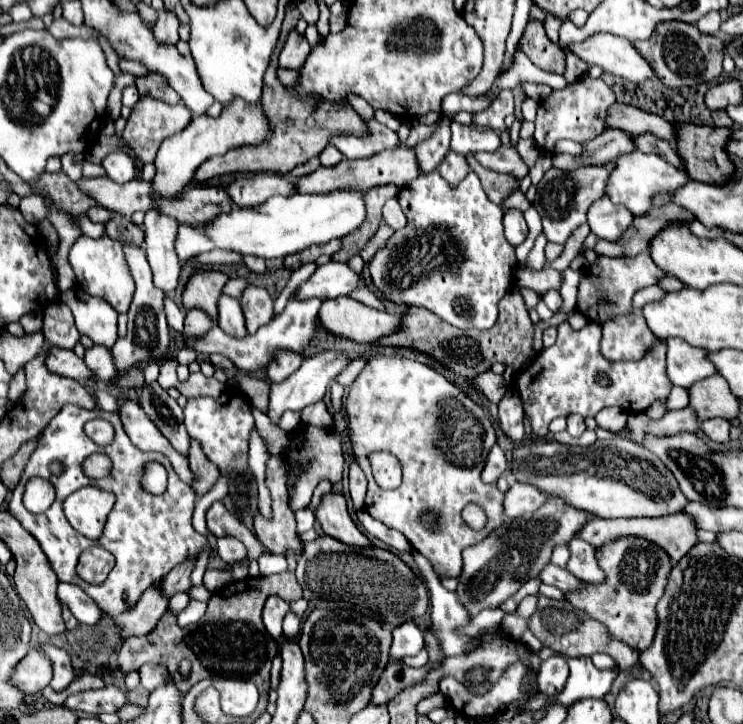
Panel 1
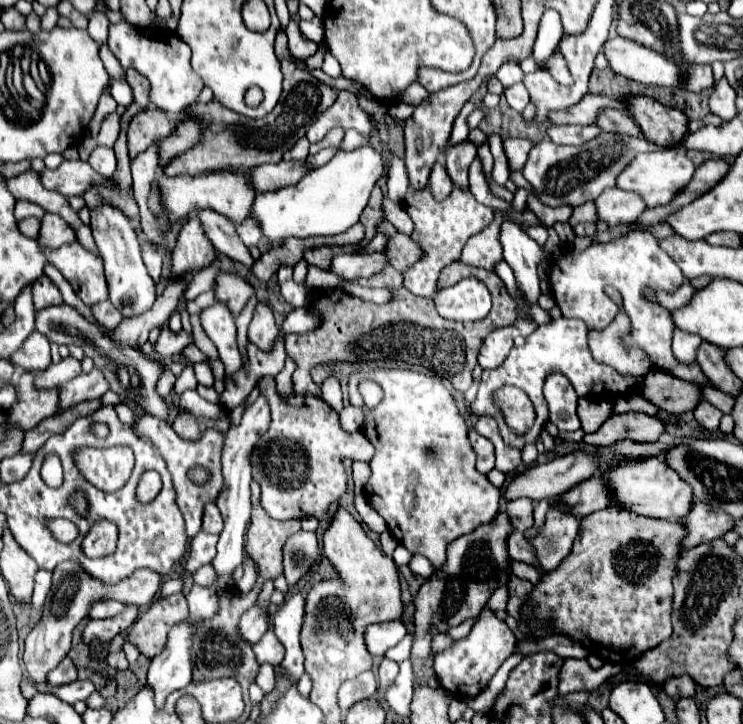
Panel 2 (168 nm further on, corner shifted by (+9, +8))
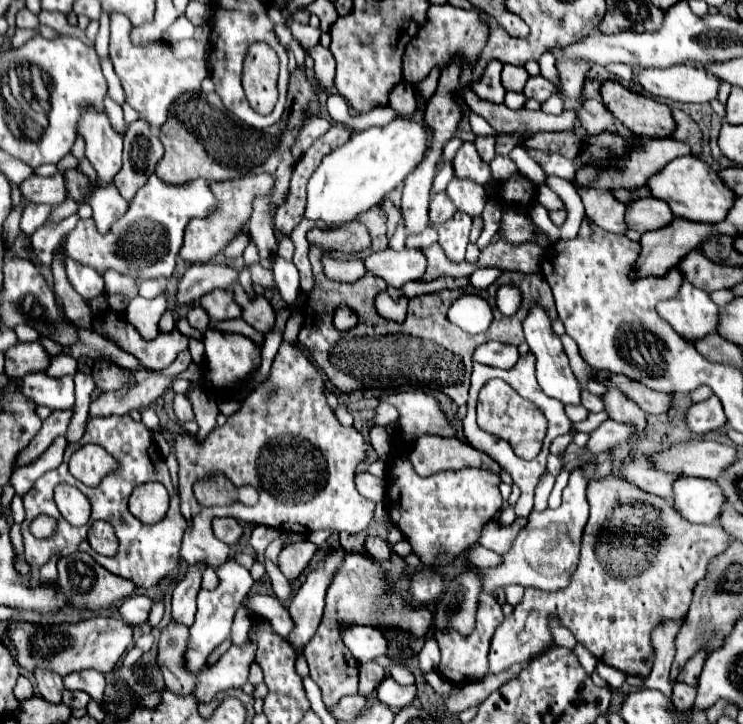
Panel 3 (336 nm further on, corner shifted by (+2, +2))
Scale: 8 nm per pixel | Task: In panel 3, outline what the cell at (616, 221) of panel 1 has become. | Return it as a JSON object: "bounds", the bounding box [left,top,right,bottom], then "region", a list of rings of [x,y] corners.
{"bounds":[626,197,674,233],"region":[[[656,197],[638,199],[634,203],[628,203],[626,207],[628,229],[636,229],[640,233],[660,229],[662,225],[668,225],[672,219],[674,219],[674,213],[666,205],[666,201]]]}

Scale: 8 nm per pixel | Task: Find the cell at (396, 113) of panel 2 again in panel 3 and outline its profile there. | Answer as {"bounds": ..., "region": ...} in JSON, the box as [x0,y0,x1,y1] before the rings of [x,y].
{"bounds":[415,69,440,99],"region":[[[433,69],[428,77],[416,84],[415,88],[419,89],[417,90],[418,95],[423,99],[429,99],[436,91],[439,77],[440,70]]]}

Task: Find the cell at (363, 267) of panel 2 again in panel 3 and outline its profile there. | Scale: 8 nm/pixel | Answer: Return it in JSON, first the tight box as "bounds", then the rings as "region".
{"bounds":[366,249,426,287],"region":[[[402,249],[402,251],[378,251],[366,259],[366,269],[382,277],[390,287],[402,287],[408,281],[422,279],[426,271],[426,257],[420,249]]]}

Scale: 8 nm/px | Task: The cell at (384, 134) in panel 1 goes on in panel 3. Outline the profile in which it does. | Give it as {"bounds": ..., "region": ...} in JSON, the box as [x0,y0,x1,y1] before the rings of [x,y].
{"bounds":[292,117,332,161],"region":[[[310,117],[310,121],[306,121],[306,125],[302,125],[302,129],[298,131],[298,137],[296,137],[294,149],[292,149],[292,157],[298,161],[302,157],[302,153],[312,145],[312,141],[316,141],[320,135],[324,135],[330,127],[332,127],[332,121],[320,119],[320,117]]]}

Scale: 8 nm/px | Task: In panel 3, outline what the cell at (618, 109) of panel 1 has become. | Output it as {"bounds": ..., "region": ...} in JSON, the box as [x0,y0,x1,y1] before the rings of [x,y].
{"bounds":[458,87,576,133],"region":[[[462,87],[458,95],[464,99],[464,103],[470,107],[470,111],[482,115],[492,129],[498,133],[538,133],[542,131],[572,131],[576,127],[576,115],[574,111],[562,111],[560,115],[550,115],[540,111],[530,111],[530,109],[518,109],[512,111],[504,103],[496,105],[490,101],[480,99],[476,93],[470,91],[470,87]]]}

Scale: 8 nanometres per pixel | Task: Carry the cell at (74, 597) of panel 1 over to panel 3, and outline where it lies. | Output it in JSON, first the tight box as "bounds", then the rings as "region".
{"bounds":[120,595,154,625],"region":[[[134,595],[124,601],[124,605],[120,607],[120,615],[126,623],[138,625],[138,623],[148,621],[152,605],[154,605],[154,599],[146,597],[146,595]]]}

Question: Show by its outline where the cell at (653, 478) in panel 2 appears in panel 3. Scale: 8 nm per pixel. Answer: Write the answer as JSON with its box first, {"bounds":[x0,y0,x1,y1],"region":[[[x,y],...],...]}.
{"bounds":[670,477,726,523],"region":[[[680,477],[674,483],[674,495],[670,499],[680,515],[694,523],[714,523],[726,501],[716,481],[700,477]]]}

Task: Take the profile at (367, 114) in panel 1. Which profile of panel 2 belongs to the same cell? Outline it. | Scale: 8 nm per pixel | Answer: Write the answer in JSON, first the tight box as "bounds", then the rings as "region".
{"bounds":[303,42,325,71],"region":[[[321,42],[319,44],[318,51],[313,56],[310,56],[303,61],[303,63],[305,63],[305,66],[310,71],[314,70],[314,68],[321,68],[321,65],[323,63],[324,53],[325,53],[324,49],[325,49],[325,44],[324,42]]]}

